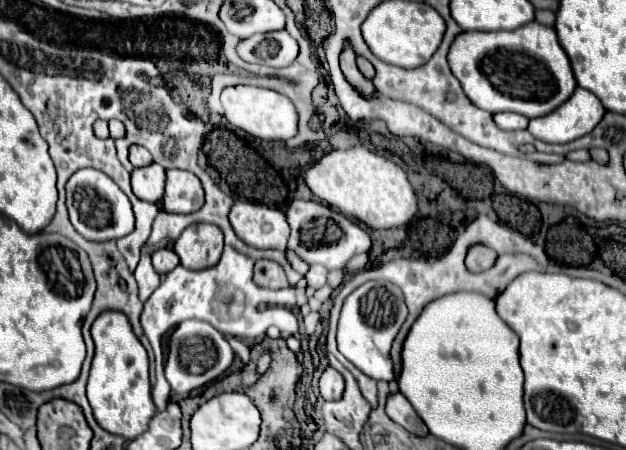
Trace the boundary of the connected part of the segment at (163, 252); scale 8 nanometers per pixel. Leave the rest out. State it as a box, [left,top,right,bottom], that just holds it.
[153,248,179,274]

